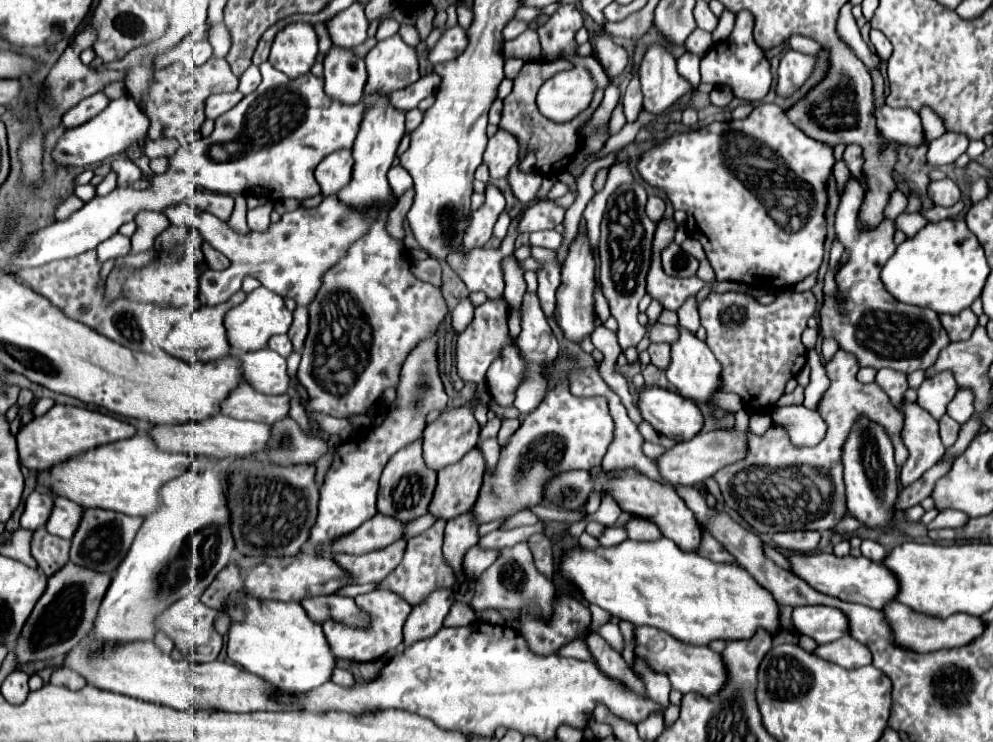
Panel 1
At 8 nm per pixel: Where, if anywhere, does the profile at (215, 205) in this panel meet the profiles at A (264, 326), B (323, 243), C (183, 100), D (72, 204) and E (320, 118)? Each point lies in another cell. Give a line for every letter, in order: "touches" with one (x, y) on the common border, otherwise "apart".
A: apart
B: touches (216, 216)
C: apart
D: apart
E: touches (218, 192)

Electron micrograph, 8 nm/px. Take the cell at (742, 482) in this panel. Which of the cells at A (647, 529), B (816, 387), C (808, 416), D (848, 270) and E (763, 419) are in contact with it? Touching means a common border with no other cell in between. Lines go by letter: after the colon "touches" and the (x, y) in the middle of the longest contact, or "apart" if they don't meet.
A: apart
B: touches (827, 387)
C: touches (805, 445)
D: touches (852, 355)
E: touches (763, 433)

